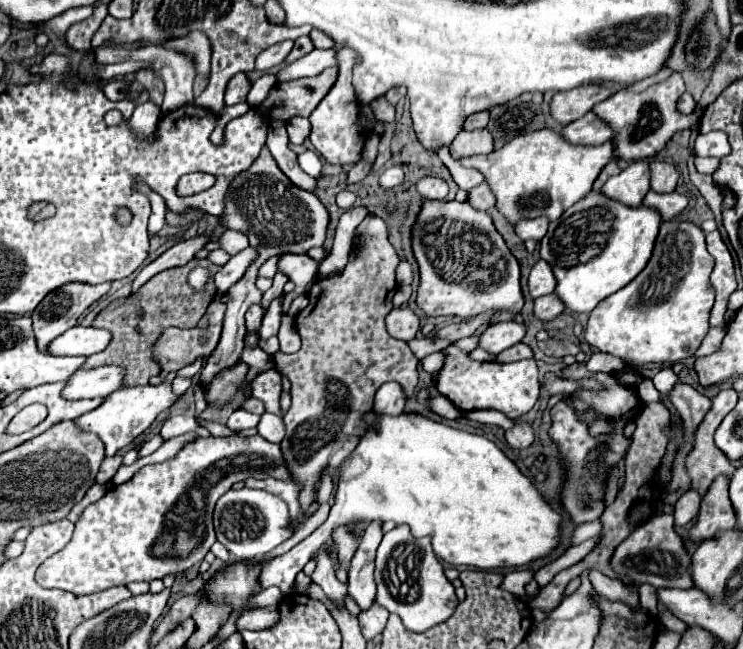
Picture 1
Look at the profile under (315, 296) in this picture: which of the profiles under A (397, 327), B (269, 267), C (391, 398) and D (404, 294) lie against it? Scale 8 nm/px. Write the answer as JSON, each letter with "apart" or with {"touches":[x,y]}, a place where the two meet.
{"A":{"touches":[387,329]},"B":"apart","C":{"touches":[386,382]},"D":{"touches":[393,296]}}

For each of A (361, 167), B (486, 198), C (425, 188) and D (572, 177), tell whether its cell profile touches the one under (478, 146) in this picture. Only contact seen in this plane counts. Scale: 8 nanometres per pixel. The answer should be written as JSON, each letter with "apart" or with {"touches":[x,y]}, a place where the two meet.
{"A":"apart","B":"apart","C":"apart","D":{"touches":[477,155]}}

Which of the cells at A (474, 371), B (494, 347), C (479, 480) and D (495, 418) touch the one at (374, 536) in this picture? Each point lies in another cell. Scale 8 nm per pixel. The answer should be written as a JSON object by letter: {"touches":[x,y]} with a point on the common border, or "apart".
{"A":"apart","B":"apart","C":{"touches":[373,520]},"D":"apart"}

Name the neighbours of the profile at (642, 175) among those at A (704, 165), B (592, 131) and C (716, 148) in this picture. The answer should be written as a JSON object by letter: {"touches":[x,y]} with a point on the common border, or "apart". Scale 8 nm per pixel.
{"A":"apart","B":"apart","C":"apart"}

